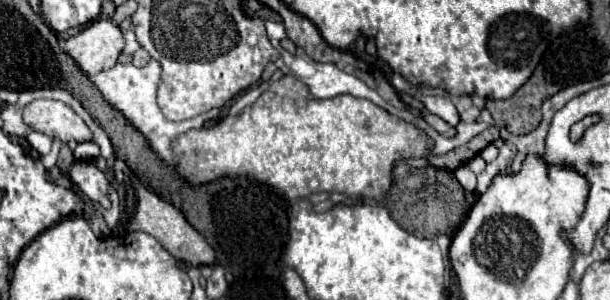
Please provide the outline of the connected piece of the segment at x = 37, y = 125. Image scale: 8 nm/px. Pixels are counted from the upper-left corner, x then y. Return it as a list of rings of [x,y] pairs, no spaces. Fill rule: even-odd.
[[[34,100],[24,108],[24,122],[32,130],[38,130],[50,138],[58,138],[62,142],[90,140],[92,134],[84,120],[64,102],[60,100]]]

